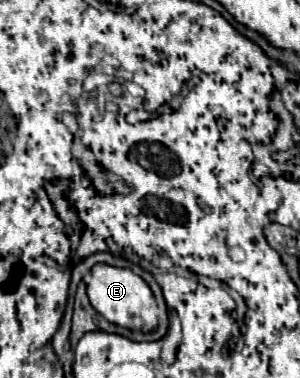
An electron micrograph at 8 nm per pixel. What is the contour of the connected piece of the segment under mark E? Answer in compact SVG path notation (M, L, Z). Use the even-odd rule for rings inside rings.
M96 263L90 271L88 281L88 299L92 307L110 323L116 323L120 327L132 329L132 331L152 331L156 327L156 301L142 277L138 277L134 271L126 267L112 267L106 263Z

